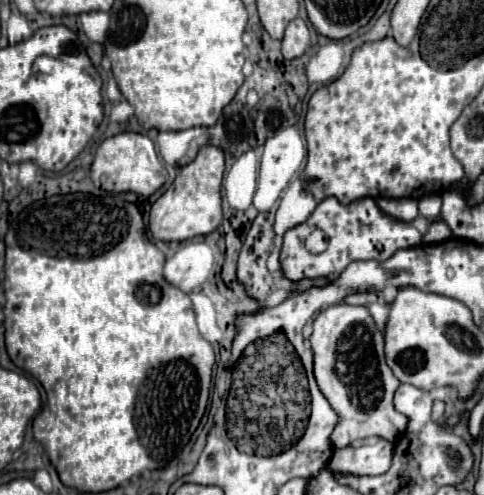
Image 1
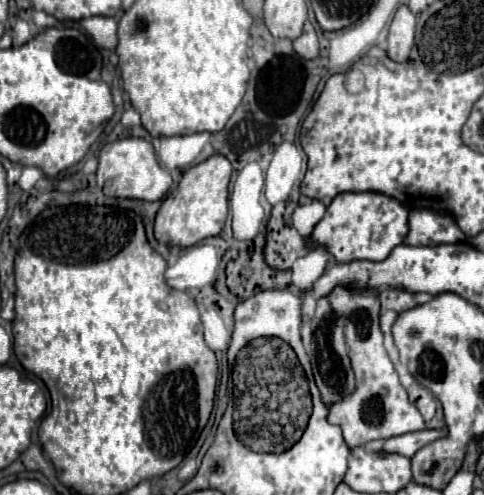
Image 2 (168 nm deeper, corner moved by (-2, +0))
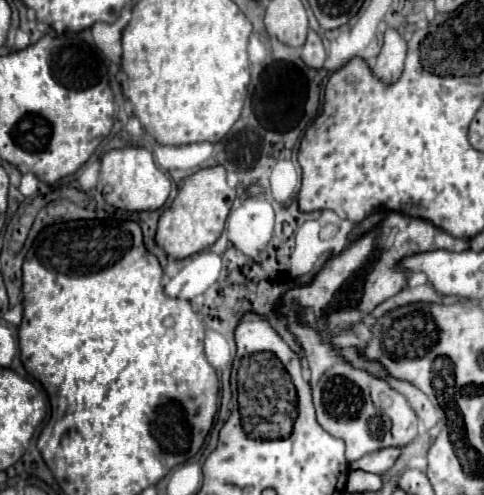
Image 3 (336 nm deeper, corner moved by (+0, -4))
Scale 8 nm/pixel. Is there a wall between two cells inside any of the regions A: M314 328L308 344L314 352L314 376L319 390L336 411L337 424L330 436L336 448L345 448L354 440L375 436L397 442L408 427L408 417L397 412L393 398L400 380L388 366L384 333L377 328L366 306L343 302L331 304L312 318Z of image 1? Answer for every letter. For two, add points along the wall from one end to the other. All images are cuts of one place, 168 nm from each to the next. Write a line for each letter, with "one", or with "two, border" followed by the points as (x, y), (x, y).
A: one

